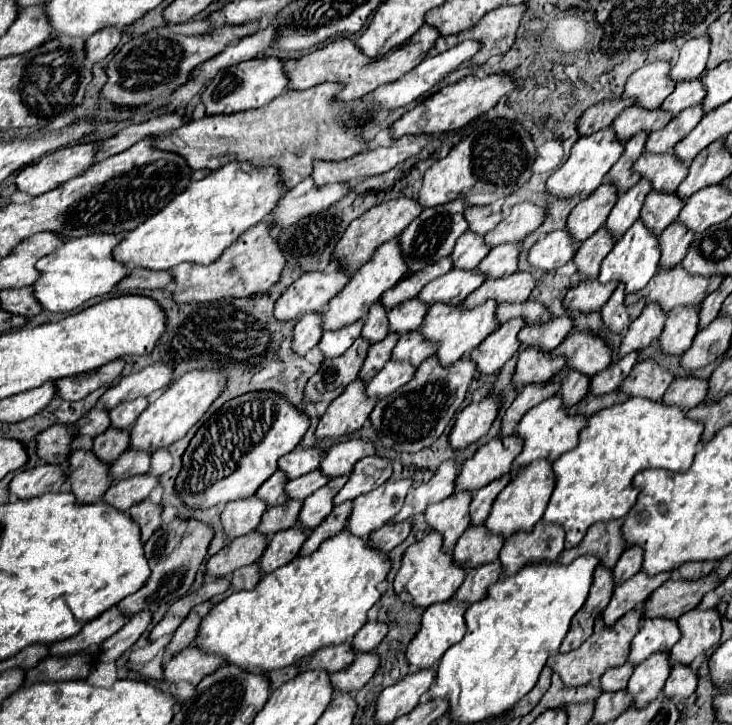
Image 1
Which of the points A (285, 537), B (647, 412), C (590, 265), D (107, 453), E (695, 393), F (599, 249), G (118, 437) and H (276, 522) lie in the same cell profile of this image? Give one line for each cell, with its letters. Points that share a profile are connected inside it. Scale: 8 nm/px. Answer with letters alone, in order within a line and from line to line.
A
B
C F
D G
E
H

